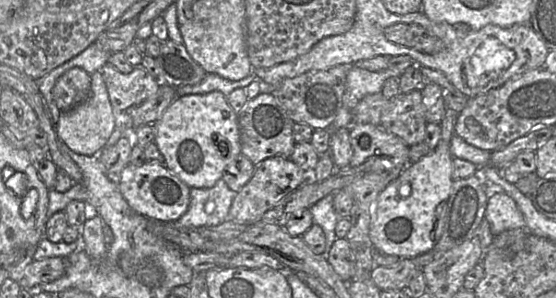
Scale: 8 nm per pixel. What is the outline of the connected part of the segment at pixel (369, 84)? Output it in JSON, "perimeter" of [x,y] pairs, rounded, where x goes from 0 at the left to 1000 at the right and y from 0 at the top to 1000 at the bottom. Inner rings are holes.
{"perimeter":[[[640,218],[628,221],[615,326],[617,352],[635,366],[658,319],[685,309],[698,262],[718,258],[725,242],[701,228],[687,238],[664,238]]]}

